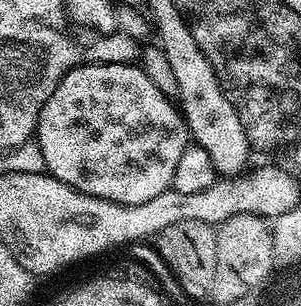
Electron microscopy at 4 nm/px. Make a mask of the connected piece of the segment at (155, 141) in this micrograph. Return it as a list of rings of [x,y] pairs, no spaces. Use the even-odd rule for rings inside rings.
[[[80,62],[64,74],[57,86],[57,90],[53,90],[53,94],[49,94],[49,102],[45,102],[45,106],[39,115],[37,141],[44,155],[46,171],[50,175],[56,176],[61,182],[65,182],[73,190],[96,196],[99,200],[108,200],[118,204],[140,204],[141,202],[149,202],[149,198],[157,198],[157,194],[166,192],[171,187],[173,173],[177,170],[177,161],[181,159],[181,154],[185,154],[187,149],[189,133],[187,123],[183,120],[183,113],[179,111],[176,101],[162,93],[146,77],[146,74],[139,66],[134,63],[112,64],[104,62],[104,64],[86,64],[86,62]]]

